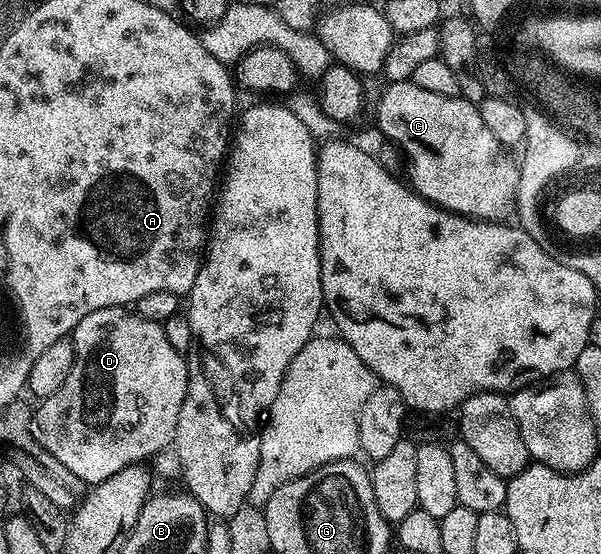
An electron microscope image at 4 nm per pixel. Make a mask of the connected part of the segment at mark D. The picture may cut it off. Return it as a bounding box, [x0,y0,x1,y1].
[31,307,187,485]

